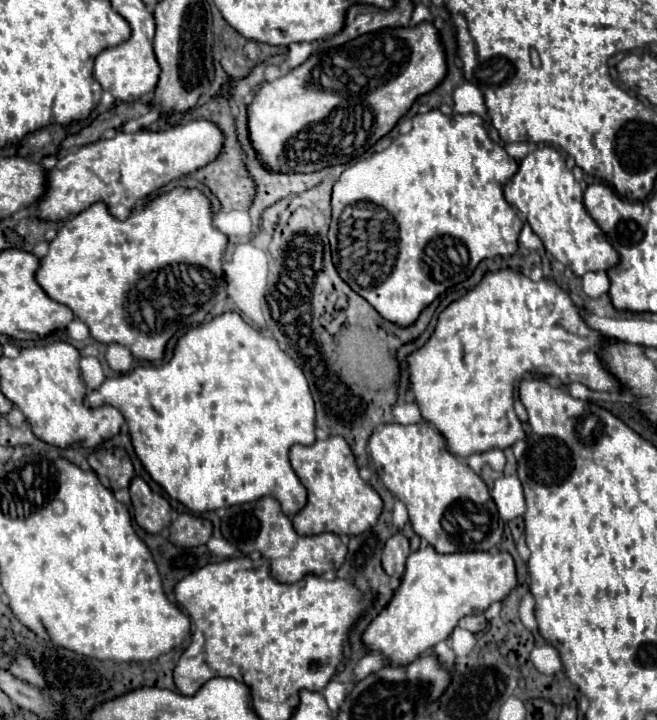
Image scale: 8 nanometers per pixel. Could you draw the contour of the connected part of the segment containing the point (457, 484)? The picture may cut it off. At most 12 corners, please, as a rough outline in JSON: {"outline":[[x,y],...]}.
{"outline":[[382,424],[368,448],[436,552],[490,552],[488,486],[430,424]]}

